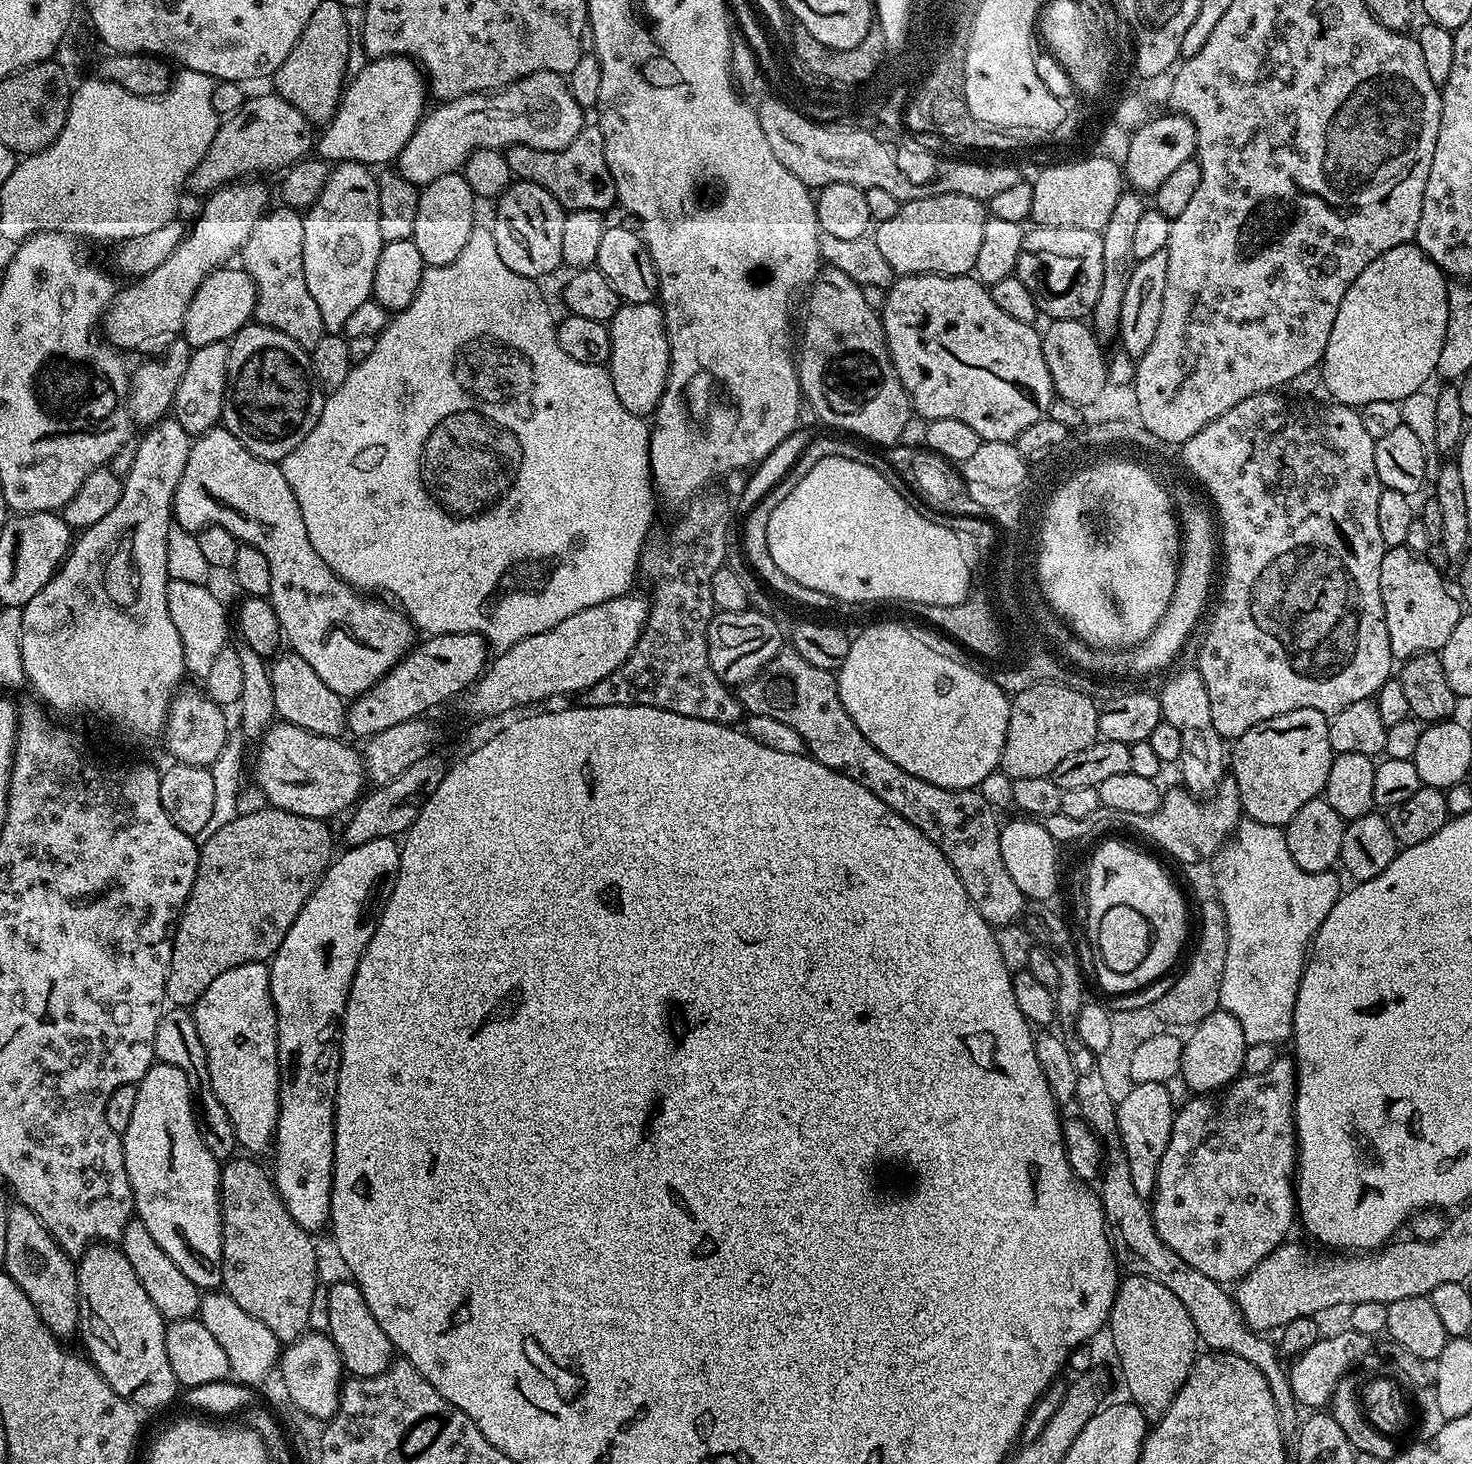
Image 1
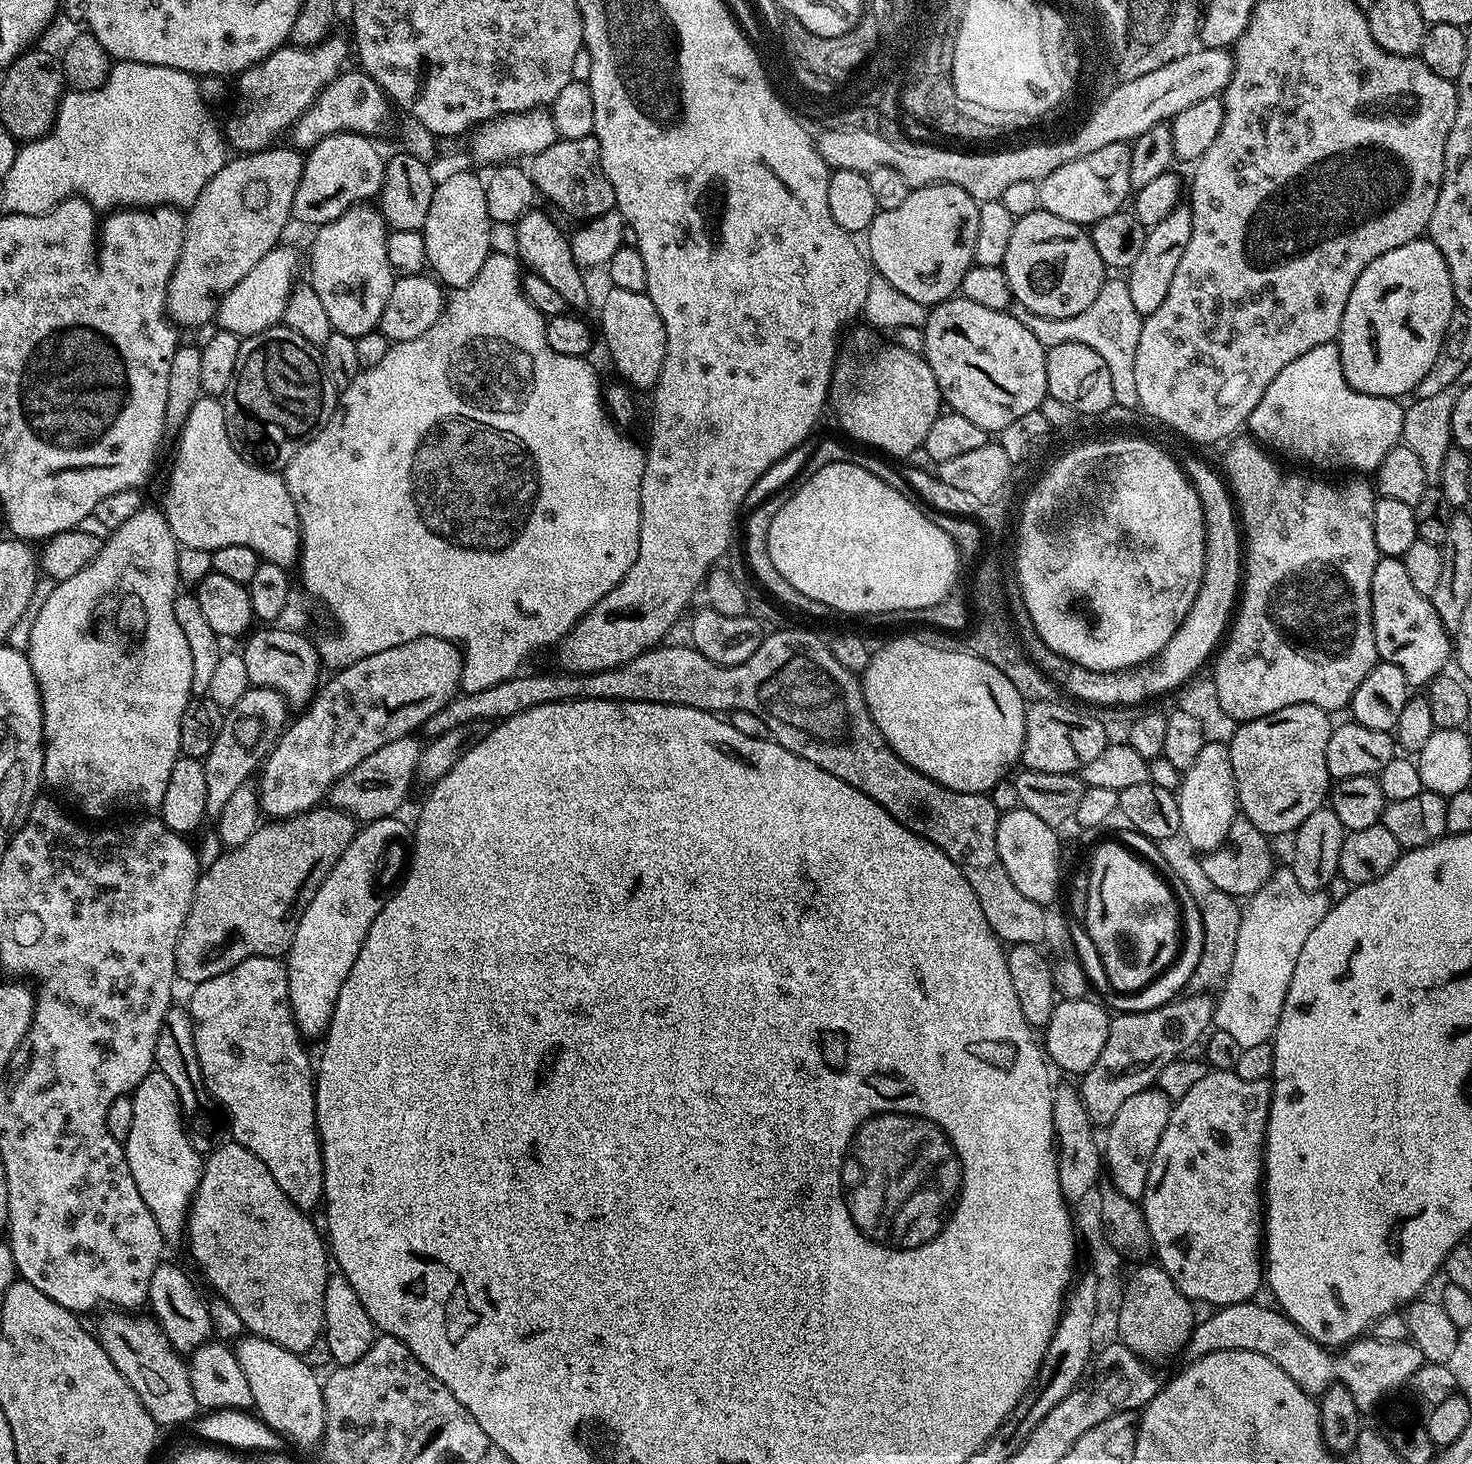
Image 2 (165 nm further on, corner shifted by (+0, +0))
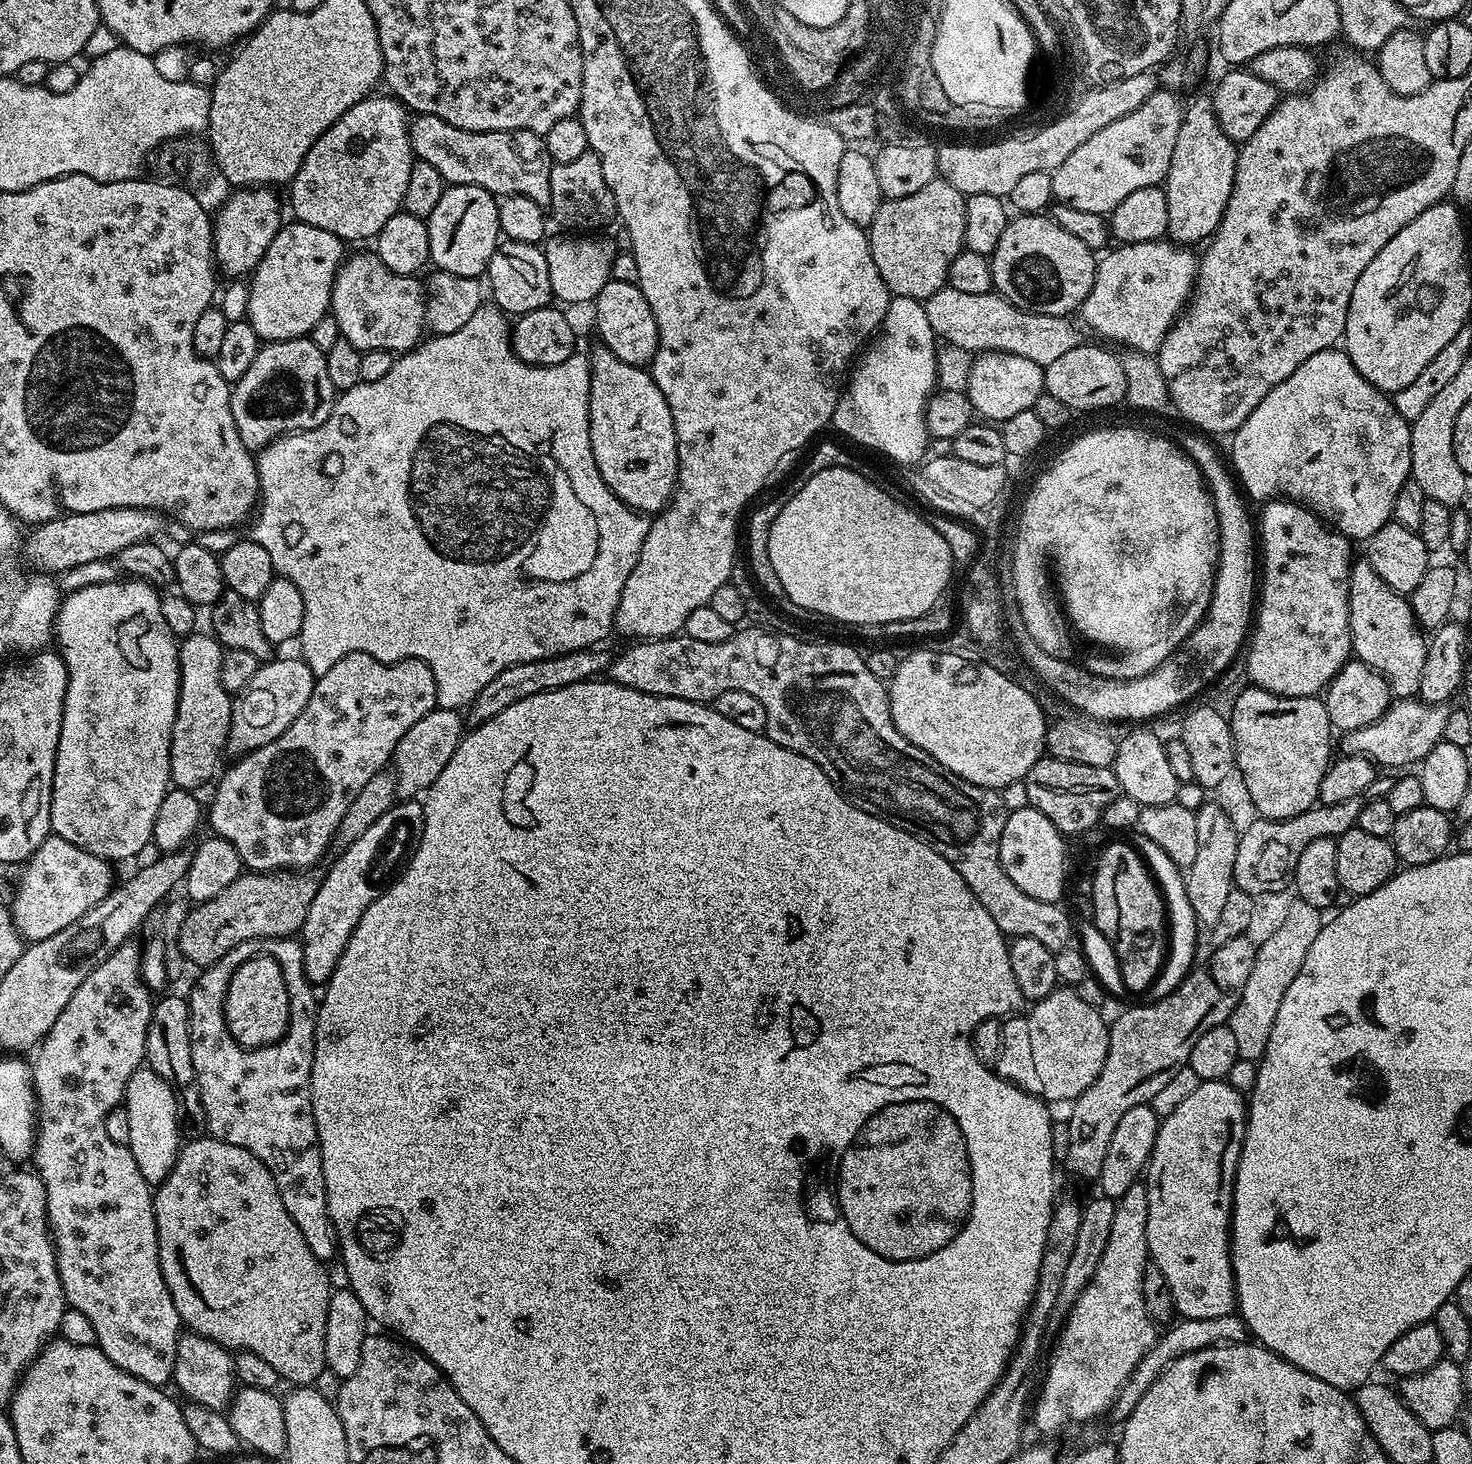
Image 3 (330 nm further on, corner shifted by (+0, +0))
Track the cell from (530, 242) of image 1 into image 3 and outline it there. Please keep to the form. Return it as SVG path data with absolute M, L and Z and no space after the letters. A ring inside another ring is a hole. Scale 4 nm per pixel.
M596 346L590 357L590 402L588 403L588 425L590 426L590 450L602 482L626 506L635 512L659 514L668 507L676 491L678 474L678 454L676 453L676 435L674 418L670 418L670 406L662 398L662 390L654 382L651 371L638 364L627 364L618 358L609 348Z

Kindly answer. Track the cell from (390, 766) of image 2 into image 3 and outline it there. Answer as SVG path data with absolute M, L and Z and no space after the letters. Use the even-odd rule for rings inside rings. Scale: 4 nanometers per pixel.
M437 706L430 714L414 722L414 726L410 726L406 734L402 734L394 753L397 793L404 798L416 798L427 792L434 778L442 774L446 762L450 762L450 758L455 756L456 747L460 745L465 732L466 724L461 713L451 708Z

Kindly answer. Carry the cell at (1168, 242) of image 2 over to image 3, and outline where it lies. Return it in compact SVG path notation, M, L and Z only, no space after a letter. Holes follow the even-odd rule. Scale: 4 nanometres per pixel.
M1207 95L1197 100L1187 101L1184 117L1178 126L1178 142L1174 142L1174 154L1170 157L1168 177L1162 185L1166 194L1166 210L1170 214L1167 239L1181 246L1196 246L1199 240L1207 241L1216 227L1222 222L1228 196L1232 192L1232 183L1236 173L1237 145L1227 137L1219 125L1216 112L1212 109L1211 99Z

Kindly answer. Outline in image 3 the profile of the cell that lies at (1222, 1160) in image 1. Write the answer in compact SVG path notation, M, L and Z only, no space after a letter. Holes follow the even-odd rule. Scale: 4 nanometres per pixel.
M1201 1080L1197 1089L1179 1103L1178 1108L1168 1112L1160 1121L1160 1129L1154 1142L1152 1157L1146 1169L1146 1246L1151 1263L1160 1271L1168 1283L1168 1293L1172 1296L1172 1307L1183 1319L1222 1318L1233 1315L1236 1308L1236 1282L1232 1279L1232 1187L1236 1177L1238 1158L1244 1141L1244 1131L1248 1129L1248 1105L1245 1093L1223 1080Z

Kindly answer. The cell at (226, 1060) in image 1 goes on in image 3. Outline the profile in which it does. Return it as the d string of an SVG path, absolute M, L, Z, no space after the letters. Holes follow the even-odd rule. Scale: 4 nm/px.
M299 939L251 940L234 946L217 964L207 965L199 973L192 992L186 999L192 1022L192 1065L196 1071L196 1085L200 1087L200 1101L206 1110L208 1123L207 1135L215 1140L225 1140L234 1146L242 1146L254 1154L270 1170L282 1194L282 1206L294 1218L294 1226L302 1230L310 1254L321 1262L336 1260L338 1256L338 1237L332 1219L328 1217L326 1202L326 1182L322 1174L320 1145L316 1143L316 1123L312 1113L312 1063L316 1049L316 1010L318 996L306 978L304 969L304 945ZM254 957L275 957L280 964L282 978L285 979L286 992L289 994L289 1024L285 1034L275 1044L261 1048L244 1048L231 1036L224 1017L224 999L227 996L228 983L240 964Z

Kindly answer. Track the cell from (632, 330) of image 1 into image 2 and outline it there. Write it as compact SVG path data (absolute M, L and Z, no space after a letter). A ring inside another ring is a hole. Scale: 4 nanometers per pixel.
M609 287L607 291L608 293L604 296L604 305L600 308L600 328L604 331L604 344L608 347L608 356L612 359L617 374L620 375L617 377L636 390L639 388L655 389L666 358L666 326L647 292L614 287Z

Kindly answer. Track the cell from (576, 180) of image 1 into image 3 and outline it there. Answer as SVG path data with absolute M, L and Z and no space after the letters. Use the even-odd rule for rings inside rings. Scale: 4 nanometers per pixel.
M587 150L570 162L553 163L550 170L550 216L564 227L561 229L579 230L584 234L596 230L592 228L604 228L612 219L617 219L614 194L610 186L606 186L606 174L602 174L598 154Z

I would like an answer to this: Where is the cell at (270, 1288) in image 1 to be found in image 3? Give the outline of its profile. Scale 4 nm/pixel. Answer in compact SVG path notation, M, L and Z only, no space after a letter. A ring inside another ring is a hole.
M207 1134L197 1140L188 1140L176 1156L176 1165L170 1170L168 1177L155 1189L152 1197L152 1209L156 1215L156 1233L158 1234L158 1258L162 1278L170 1290L170 1298L180 1315L181 1325L185 1329L197 1332L199 1336L210 1338L229 1350L253 1352L266 1362L266 1366L274 1366L281 1381L292 1386L312 1386L318 1374L326 1367L326 1310L334 1291L334 1284L328 1281L325 1265L314 1254L310 1254L310 1246L306 1246L306 1238L302 1238L302 1230L294 1226L294 1218L290 1218L286 1206L282 1206L282 1194L278 1194L278 1186L266 1170L266 1166L250 1150L242 1146L234 1146L225 1140L215 1140Z

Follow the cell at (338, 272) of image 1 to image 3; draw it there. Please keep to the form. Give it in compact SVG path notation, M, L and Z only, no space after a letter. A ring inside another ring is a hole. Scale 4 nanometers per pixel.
M375 251L356 252L353 256L351 253L336 272L332 287L330 315L338 322L341 337L349 340L361 352L386 350L393 354L403 354L415 348L426 332L426 288L418 281L416 276L394 274L394 270L387 268Z

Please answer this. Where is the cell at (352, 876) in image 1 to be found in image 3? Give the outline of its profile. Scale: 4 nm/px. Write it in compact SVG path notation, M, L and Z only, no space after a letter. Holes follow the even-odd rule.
M416 798L397 802L374 822L374 826L370 826L370 830L366 830L366 834L362 834L362 838L343 849L340 857L333 862L332 869L322 876L314 902L310 902L310 910L306 910L306 922L302 929L304 969L312 985L327 984L334 974L334 966L338 966L338 958L342 958L342 950L346 950L346 942L350 942L350 934L354 934L354 926L358 926L362 914L376 900L378 887L375 876L384 872L384 847L391 840L396 840L404 858L411 858L420 847L423 833L423 803Z

